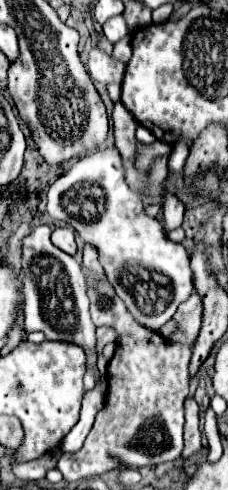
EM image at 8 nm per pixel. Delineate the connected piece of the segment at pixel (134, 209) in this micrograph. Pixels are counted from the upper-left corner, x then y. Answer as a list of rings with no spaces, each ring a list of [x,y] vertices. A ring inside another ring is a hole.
[[[106,148],[90,156],[84,156],[68,172],[58,176],[56,182],[48,190],[46,210],[54,220],[62,220],[68,226],[72,226],[76,234],[82,238],[82,242],[96,246],[98,260],[108,276],[108,282],[112,284],[116,294],[124,300],[124,304],[128,306],[128,312],[142,326],[158,332],[174,316],[180,302],[184,302],[192,294],[194,284],[192,284],[190,256],[186,248],[182,244],[170,242],[164,226],[156,218],[150,218],[144,212],[142,196],[130,190],[124,180],[122,160],[116,148]]]

